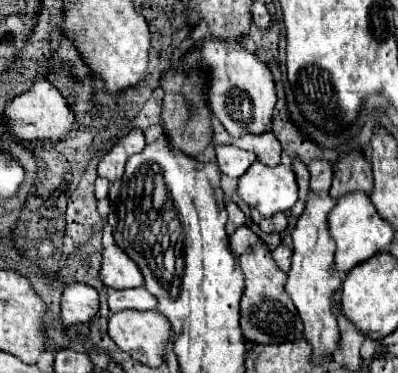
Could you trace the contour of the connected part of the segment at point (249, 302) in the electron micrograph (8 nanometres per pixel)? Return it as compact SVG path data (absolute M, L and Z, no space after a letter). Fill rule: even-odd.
M241 226L229 236L229 246L245 274L245 290L241 296L241 330L245 340L253 344L283 344L301 340L301 318L283 288L287 274L275 264L265 242L249 226Z

